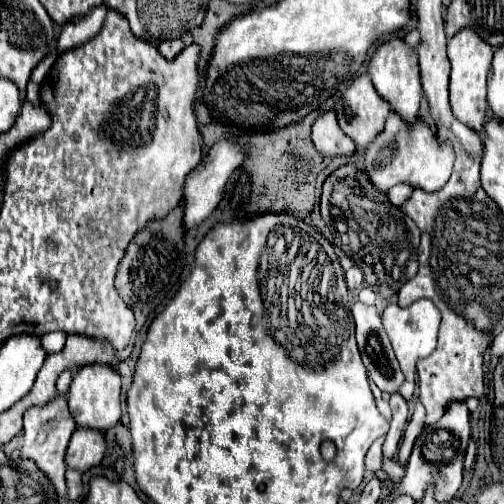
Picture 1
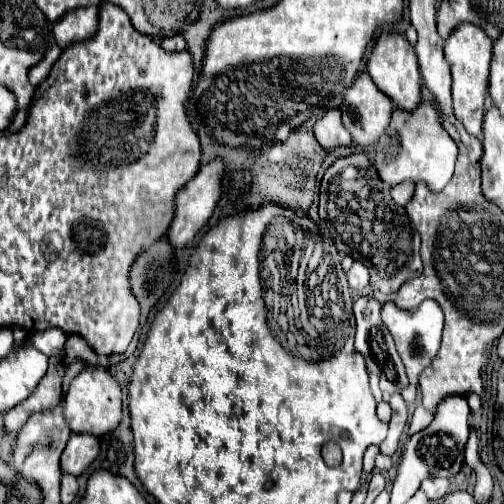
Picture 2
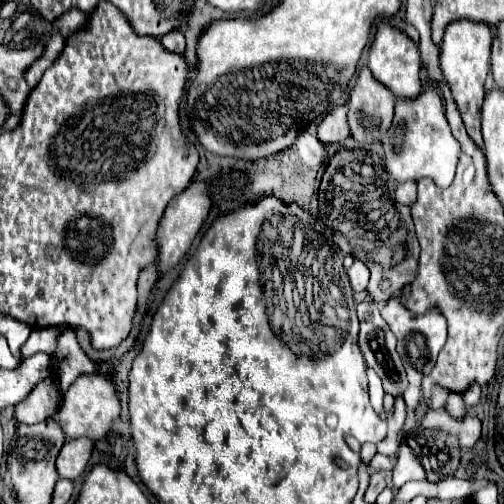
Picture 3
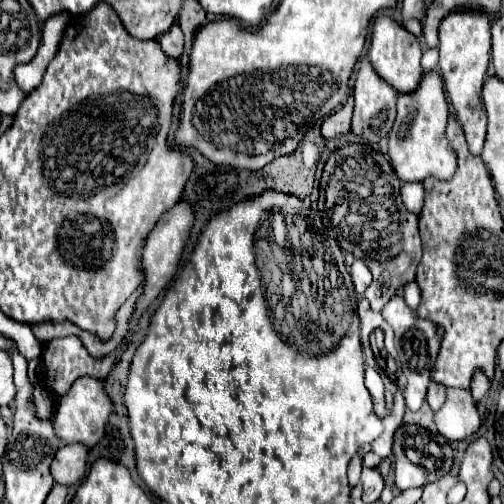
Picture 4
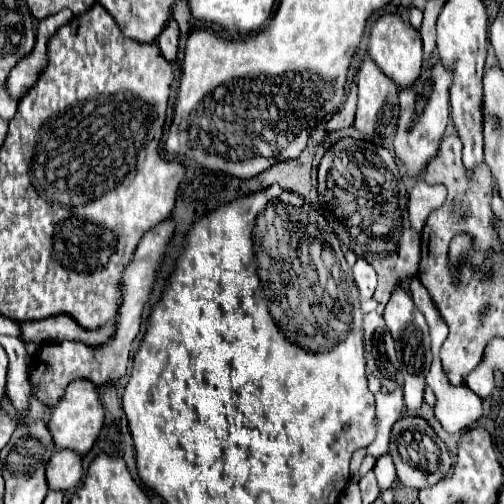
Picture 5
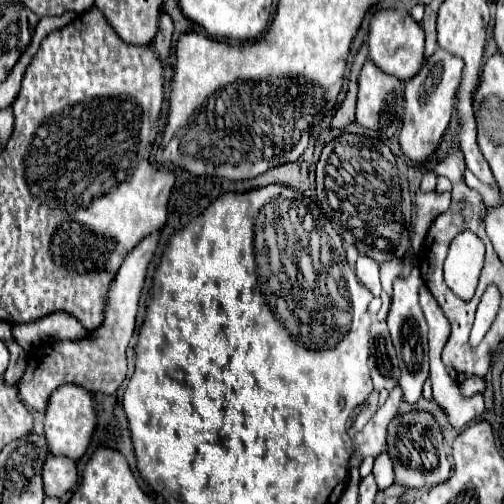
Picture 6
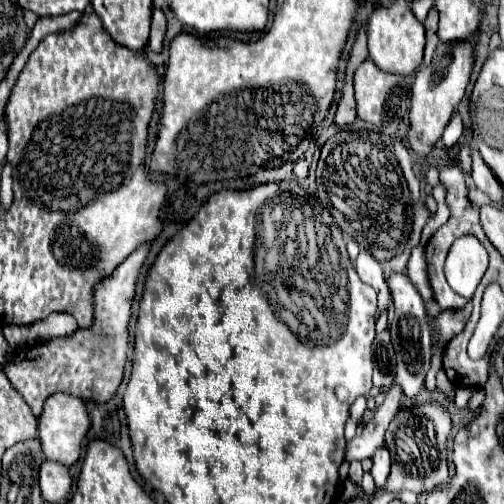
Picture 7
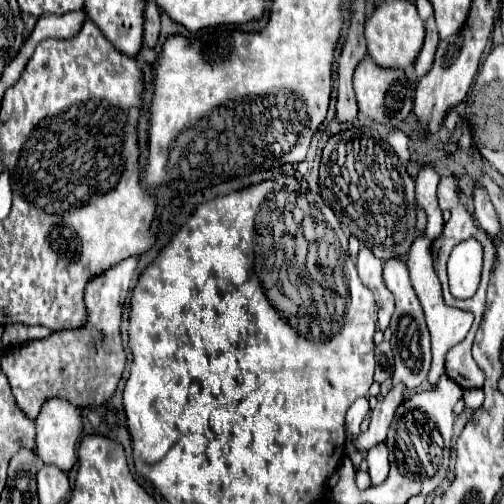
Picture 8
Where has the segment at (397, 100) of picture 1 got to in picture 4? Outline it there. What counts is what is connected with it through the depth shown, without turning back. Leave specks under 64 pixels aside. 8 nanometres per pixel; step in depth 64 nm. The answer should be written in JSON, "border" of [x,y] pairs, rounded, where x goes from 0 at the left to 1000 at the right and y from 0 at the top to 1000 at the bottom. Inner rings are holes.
{"border":[[[754,32],[742,44],[738,87],[734,87],[730,111],[734,111],[742,139],[762,159],[770,159],[770,167],[778,167],[790,183],[817,183],[829,171],[829,163],[837,159],[841,143],[837,143],[837,131],[833,131],[833,115],[837,115],[833,79],[825,71],[817,71],[798,48],[790,48],[774,32]]]}

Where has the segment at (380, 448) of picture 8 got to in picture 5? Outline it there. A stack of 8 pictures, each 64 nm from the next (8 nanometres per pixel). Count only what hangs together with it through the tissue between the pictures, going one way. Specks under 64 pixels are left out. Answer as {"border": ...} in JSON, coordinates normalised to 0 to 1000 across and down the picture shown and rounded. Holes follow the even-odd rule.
{"border":[[[762,901],[746,913],[746,925],[742,925],[742,940],[746,940],[746,952],[750,952],[750,964],[754,972],[770,972],[778,968],[782,952],[786,952],[786,933],[782,933],[782,921],[778,921],[778,909],[774,901]]]}

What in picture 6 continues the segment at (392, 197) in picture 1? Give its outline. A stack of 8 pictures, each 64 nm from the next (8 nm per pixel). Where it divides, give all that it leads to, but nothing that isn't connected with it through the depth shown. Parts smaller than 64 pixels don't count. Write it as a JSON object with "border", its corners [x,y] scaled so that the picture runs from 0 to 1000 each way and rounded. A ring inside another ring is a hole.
{"border":[[[825,381],[825,405],[829,405],[829,425],[825,425],[825,437],[821,437],[821,472],[817,472],[817,492],[821,500],[833,500],[837,496],[837,484],[841,484],[841,472],[845,472],[845,456],[857,440],[857,433],[869,425],[869,421],[881,421],[893,413],[893,385],[865,385],[865,381],[853,381],[853,385],[841,385],[841,381]]]}

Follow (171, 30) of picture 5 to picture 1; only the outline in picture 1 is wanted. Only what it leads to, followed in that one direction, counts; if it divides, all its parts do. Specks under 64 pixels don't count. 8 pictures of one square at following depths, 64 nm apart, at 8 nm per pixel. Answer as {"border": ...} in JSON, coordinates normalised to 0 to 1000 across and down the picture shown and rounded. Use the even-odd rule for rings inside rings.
{"border":[[[349,75],[349,79],[325,79],[325,83],[313,87],[317,107],[321,107],[325,115],[333,115],[333,119],[337,119],[341,111],[349,111],[361,95],[365,95],[365,83],[361,83],[357,75]]]}

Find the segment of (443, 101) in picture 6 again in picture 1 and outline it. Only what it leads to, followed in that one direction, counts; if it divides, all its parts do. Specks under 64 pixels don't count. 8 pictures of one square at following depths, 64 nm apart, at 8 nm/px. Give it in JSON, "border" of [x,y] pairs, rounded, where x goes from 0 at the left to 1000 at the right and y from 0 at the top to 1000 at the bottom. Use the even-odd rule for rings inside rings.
{"border":[[[774,222],[766,238],[766,254],[754,262],[754,270],[726,294],[726,317],[718,333],[730,341],[738,365],[758,381],[770,377],[786,365],[810,361],[821,373],[833,369],[845,381],[865,381],[873,377],[885,361],[889,349],[897,345],[897,282],[885,278],[877,282],[857,250],[849,250],[837,234],[825,234],[821,246],[806,246],[794,226]]]}

